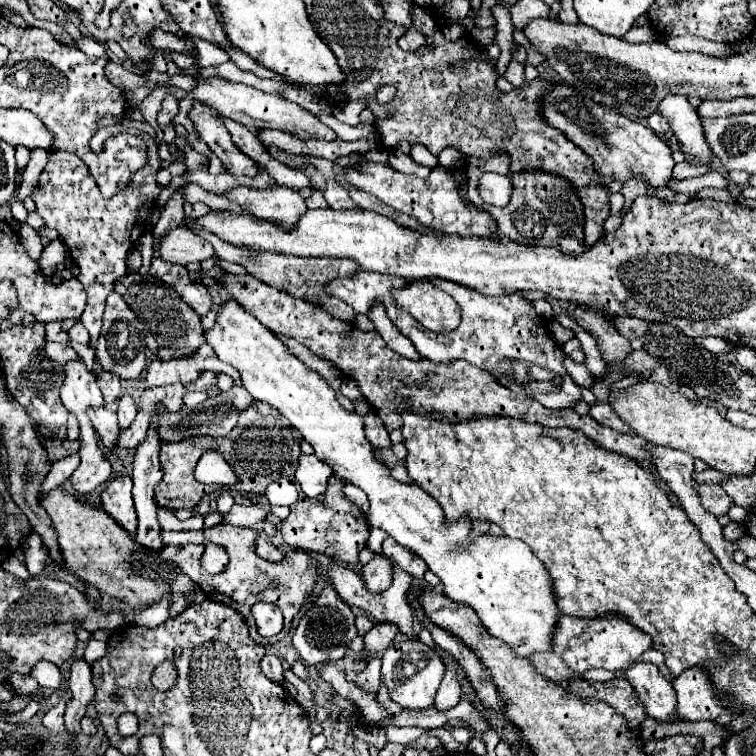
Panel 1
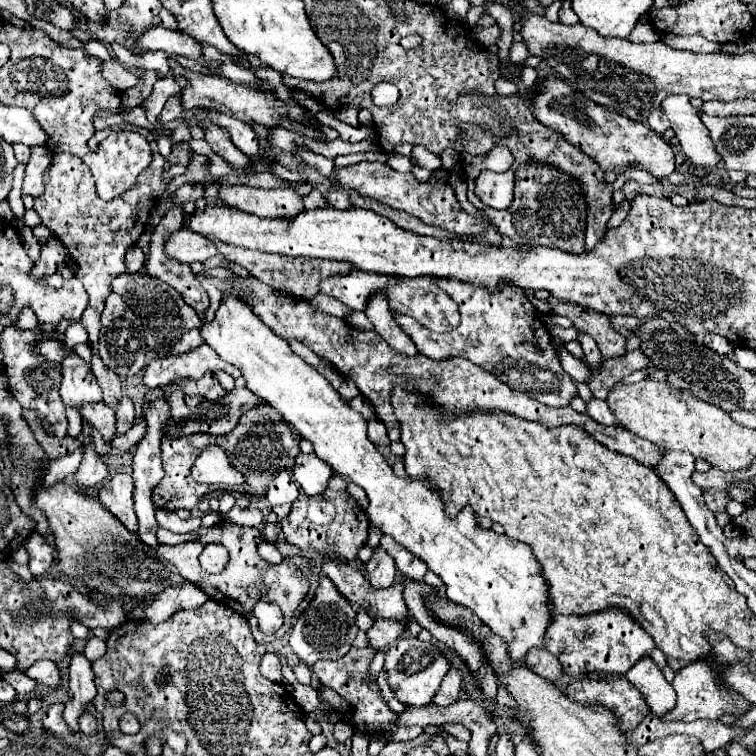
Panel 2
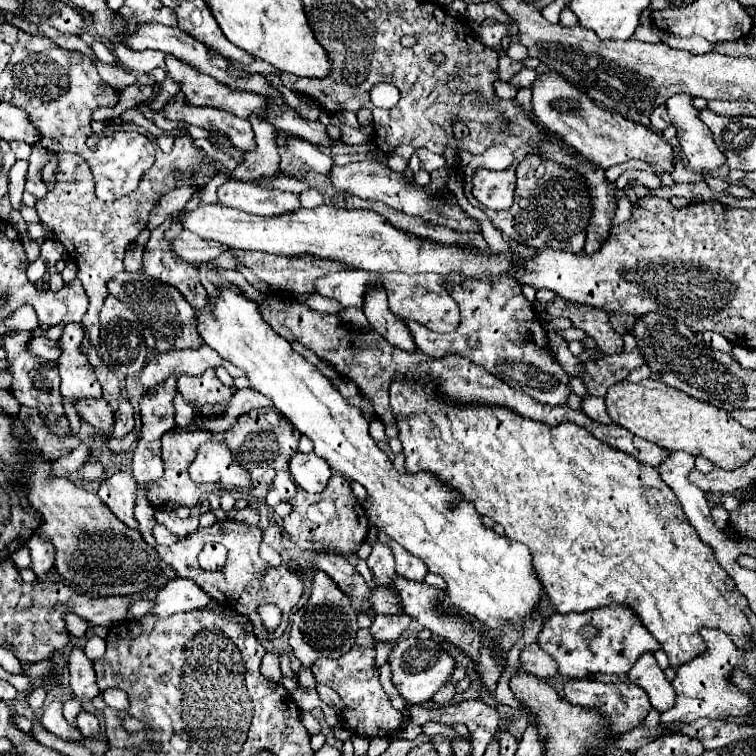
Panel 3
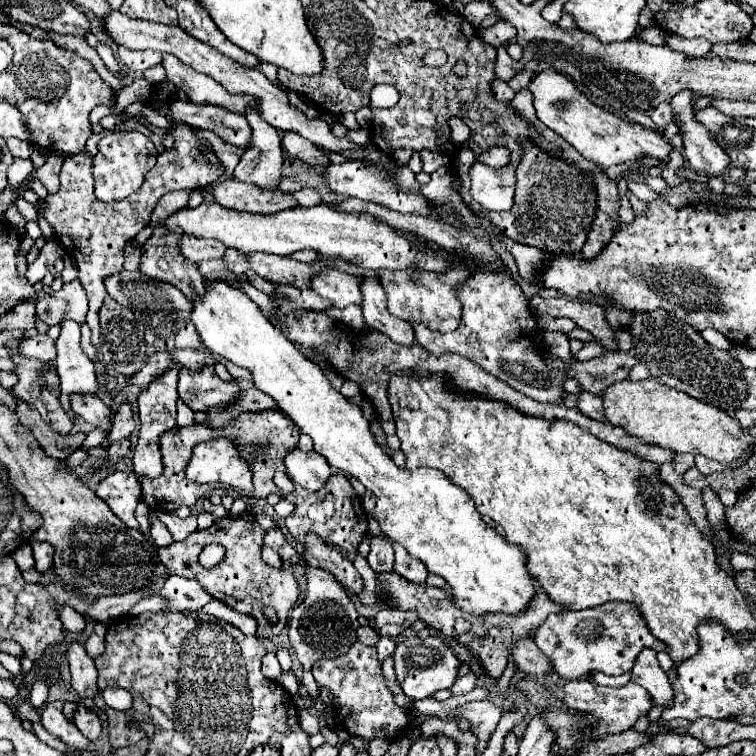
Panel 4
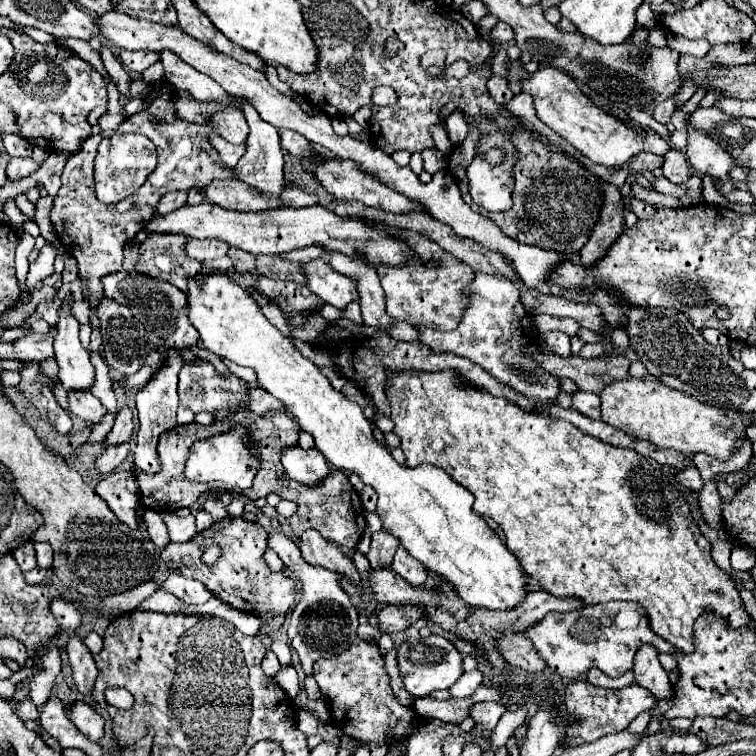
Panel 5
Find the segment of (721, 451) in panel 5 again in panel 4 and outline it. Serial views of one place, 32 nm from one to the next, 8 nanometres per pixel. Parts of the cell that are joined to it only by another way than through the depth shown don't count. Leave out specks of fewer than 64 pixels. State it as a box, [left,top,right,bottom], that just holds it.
[604,378,754,464]

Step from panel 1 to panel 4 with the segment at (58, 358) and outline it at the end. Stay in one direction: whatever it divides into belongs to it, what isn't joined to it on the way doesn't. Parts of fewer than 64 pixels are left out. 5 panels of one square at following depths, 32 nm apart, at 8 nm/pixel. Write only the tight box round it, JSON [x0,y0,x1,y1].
[20,334,55,362]

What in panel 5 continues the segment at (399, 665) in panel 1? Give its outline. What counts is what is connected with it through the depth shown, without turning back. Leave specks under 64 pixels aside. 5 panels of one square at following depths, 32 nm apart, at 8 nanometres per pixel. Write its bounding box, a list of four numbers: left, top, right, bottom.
[398,636,462,696]

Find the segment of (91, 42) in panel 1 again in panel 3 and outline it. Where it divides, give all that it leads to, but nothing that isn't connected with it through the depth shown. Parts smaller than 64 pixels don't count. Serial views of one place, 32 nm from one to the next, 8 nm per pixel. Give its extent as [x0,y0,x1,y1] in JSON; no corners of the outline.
[92,42,118,66]

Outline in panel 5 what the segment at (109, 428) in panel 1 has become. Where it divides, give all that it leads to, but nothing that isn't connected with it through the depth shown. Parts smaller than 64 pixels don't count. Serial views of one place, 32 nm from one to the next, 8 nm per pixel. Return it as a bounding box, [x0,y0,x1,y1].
[68,390,106,424]

